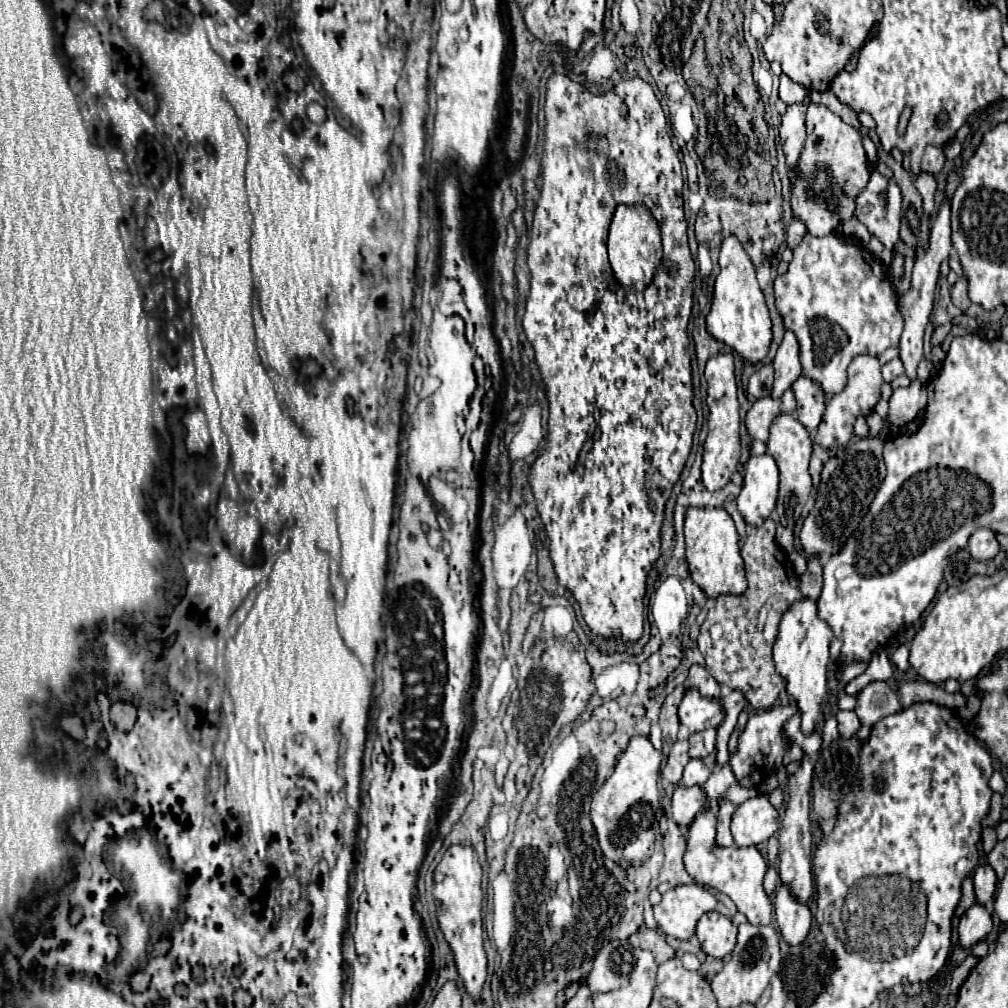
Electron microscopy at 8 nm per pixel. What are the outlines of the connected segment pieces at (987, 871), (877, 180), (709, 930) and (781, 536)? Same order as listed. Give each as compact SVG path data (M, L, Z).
M983 863L975 869L973 889L975 889L977 903L989 905L993 901L993 895L995 895L995 889L997 889L997 875L987 863Z
M873 170L865 191L857 195L855 219L863 223L889 251L899 243L901 225L901 191L895 179L887 179Z
M717 911L705 913L697 921L695 937L701 943L701 949L713 957L713 959L723 959L729 955L735 947L737 939L737 927L731 923L731 919L719 915Z
M777 527L777 543L787 551L791 553L793 551L793 529L791 527Z

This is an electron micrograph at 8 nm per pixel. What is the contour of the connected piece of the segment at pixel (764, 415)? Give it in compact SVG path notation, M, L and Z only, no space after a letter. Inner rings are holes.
M787 389L779 399L773 399L773 397L757 399L745 415L745 427L753 439L767 441L773 419L781 413L793 413L793 411L795 411L795 397L793 397L793 391Z

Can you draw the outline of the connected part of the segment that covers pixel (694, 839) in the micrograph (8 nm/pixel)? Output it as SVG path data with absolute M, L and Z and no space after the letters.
M705 809L701 815L695 817L689 829L687 851L685 851L685 869L687 873L705 887L713 887L731 897L751 925L769 925L773 921L773 903L771 897L765 893L763 877L767 873L767 861L757 851L757 847L715 847L715 811Z

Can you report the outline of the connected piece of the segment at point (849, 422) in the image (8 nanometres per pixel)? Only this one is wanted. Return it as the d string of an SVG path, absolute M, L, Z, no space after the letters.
M857 355L853 359L853 363L849 365L847 369L847 385L841 393L833 395L829 401L827 401L827 407L825 407L825 415L817 427L817 437L815 437L815 443L823 449L833 449L833 447L845 447L853 435L853 423L857 417L865 417L869 415L877 401L881 399L881 387L883 387L883 377L881 377L881 365L879 365L879 359L877 357L871 357L871 355Z

